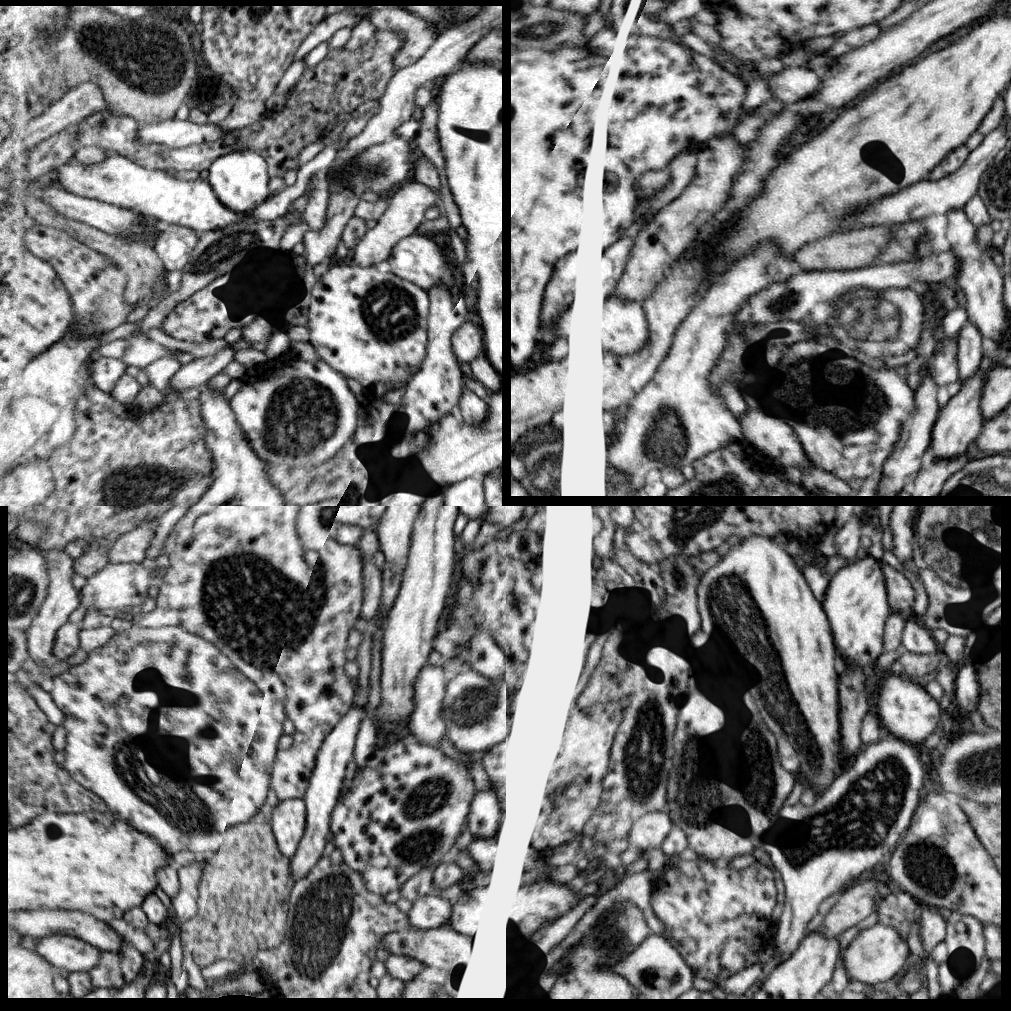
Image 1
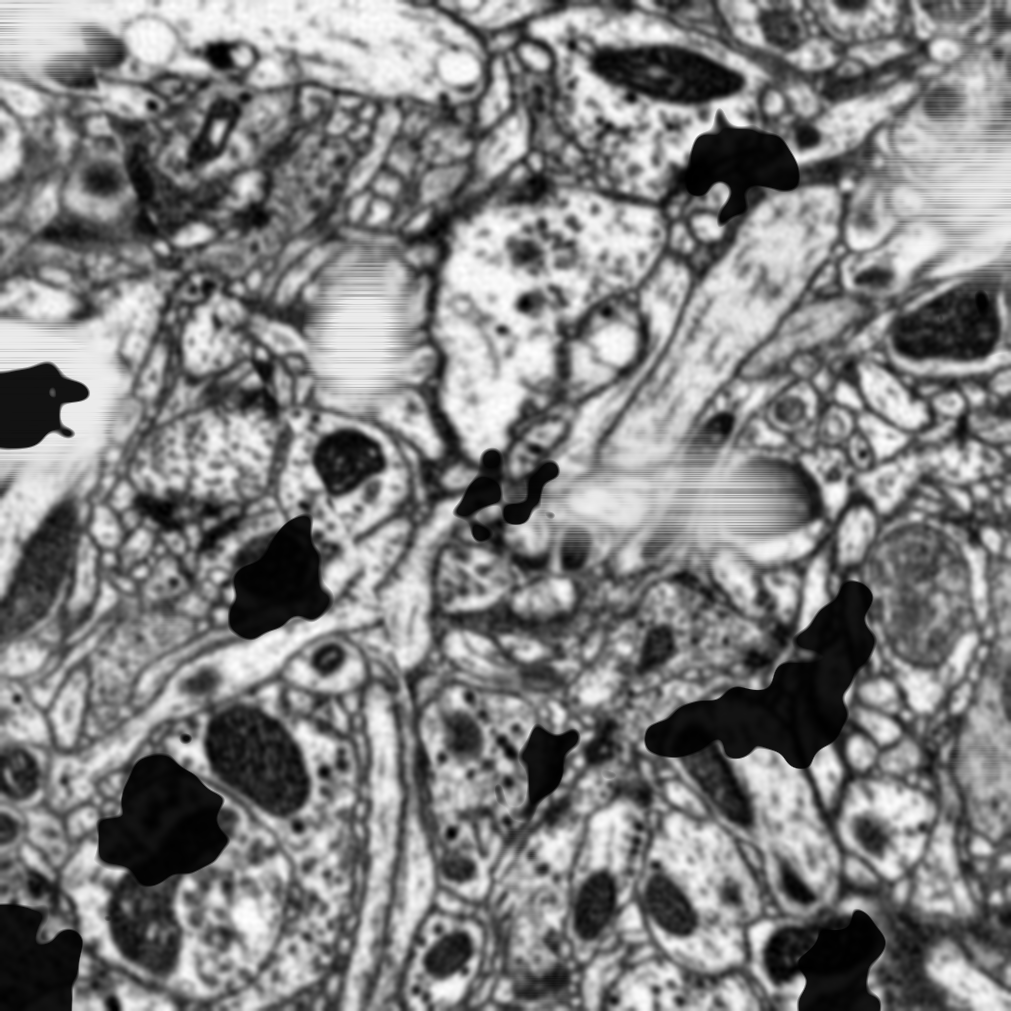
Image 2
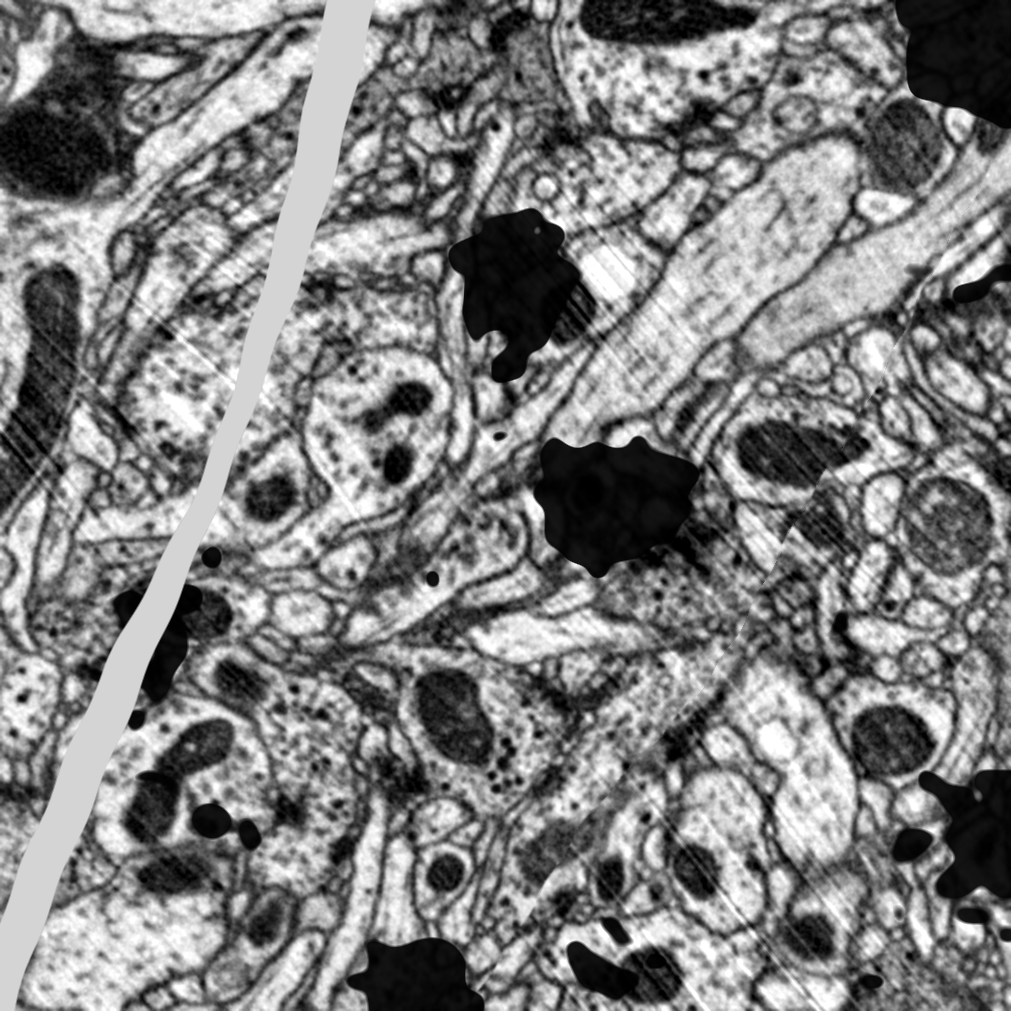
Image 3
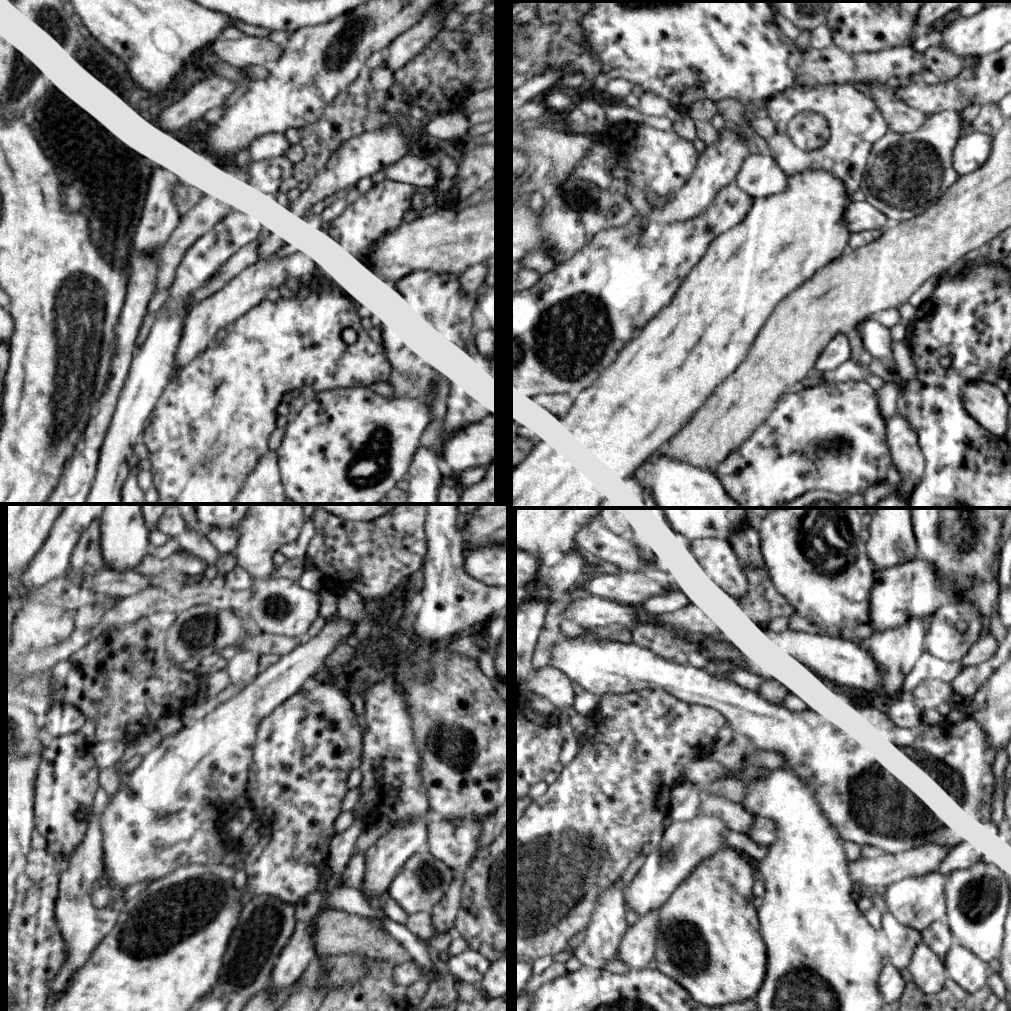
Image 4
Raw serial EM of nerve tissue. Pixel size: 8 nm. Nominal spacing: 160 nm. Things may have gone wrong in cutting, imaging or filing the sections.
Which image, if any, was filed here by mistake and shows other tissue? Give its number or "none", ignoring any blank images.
none

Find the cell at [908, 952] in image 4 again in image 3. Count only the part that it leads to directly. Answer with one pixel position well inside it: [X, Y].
[889, 909]

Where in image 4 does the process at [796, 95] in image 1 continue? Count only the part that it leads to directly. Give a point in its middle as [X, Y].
[760, 176]

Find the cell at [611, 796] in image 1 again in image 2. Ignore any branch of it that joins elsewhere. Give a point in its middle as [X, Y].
[612, 860]

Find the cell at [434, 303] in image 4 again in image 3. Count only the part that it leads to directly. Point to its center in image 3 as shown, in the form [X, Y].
[430, 267]

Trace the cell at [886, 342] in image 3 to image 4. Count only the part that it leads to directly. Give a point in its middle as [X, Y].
[876, 339]

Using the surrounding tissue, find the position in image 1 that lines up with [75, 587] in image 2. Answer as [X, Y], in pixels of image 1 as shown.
[102, 432]

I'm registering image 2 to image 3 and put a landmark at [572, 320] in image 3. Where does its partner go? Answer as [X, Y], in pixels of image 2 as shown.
[579, 394]

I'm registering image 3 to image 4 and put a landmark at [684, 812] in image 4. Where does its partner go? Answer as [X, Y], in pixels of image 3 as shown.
[704, 754]

